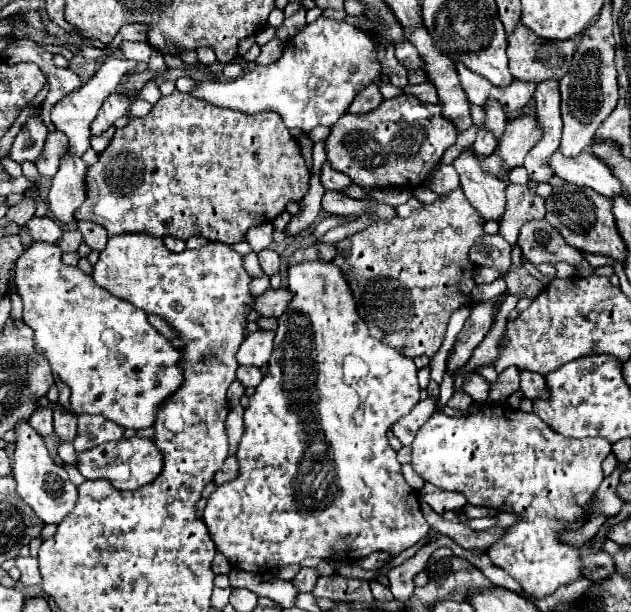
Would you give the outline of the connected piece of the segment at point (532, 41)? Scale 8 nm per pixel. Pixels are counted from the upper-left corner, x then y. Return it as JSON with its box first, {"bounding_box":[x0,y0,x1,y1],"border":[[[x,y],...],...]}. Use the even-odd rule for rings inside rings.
{"bounding_box":[508,23,576,81],"border":[[[516,23],[516,31],[508,37],[508,59],[510,59],[510,71],[514,79],[520,81],[546,81],[546,79],[560,79],[570,63],[572,63],[572,53],[576,49],[576,41],[568,39],[568,41],[558,41],[558,39],[540,39],[538,35],[532,35],[532,31],[528,31],[528,27],[520,23]]]}

